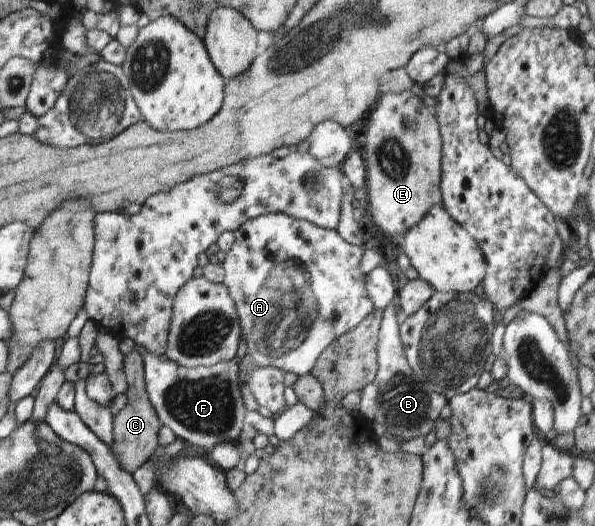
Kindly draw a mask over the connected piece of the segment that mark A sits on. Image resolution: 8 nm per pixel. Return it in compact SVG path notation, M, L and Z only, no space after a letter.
M283 213L264 214L244 222L234 232L234 243L222 263L223 284L236 306L246 354L257 367L277 367L305 376L322 350L337 337L354 329L373 312L360 260L364 250L349 244L335 229L324 229Z

